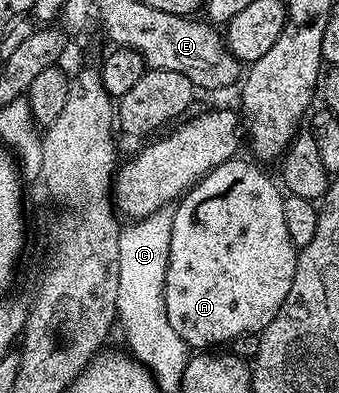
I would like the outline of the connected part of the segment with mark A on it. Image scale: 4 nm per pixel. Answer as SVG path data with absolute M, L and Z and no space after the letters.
M234 156L213 167L173 210L165 307L171 328L183 336L190 348L217 348L220 342L229 344L245 334L260 335L265 326L271 324L275 312L279 312L283 300L287 300L291 280L295 280L299 250L291 244L291 236L287 236L282 187L276 181L273 183L256 161L248 161Z

